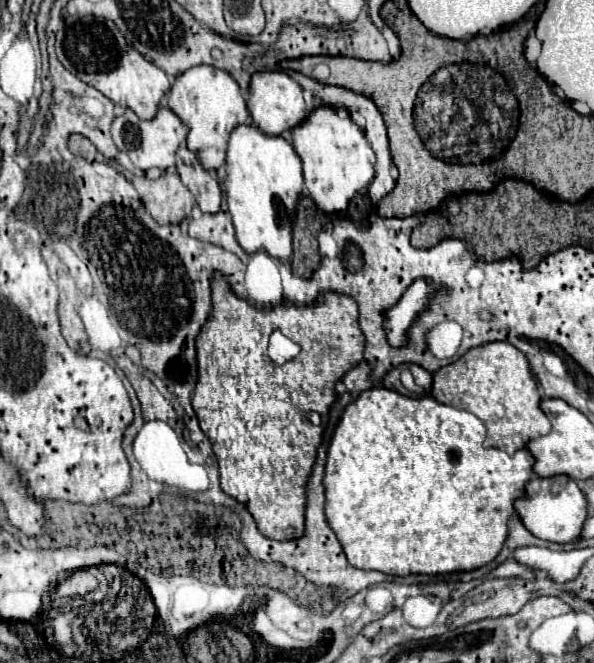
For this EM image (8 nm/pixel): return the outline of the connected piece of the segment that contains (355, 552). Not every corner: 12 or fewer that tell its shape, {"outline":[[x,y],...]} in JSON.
{"outline":[[385,387],[345,407],[325,515],[349,563],[491,563],[533,455]]}

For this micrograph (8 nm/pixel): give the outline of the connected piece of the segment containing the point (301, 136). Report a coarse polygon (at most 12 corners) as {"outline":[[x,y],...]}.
{"outline":[[317,107],[291,131],[305,187],[341,213],[375,177],[361,129]]}

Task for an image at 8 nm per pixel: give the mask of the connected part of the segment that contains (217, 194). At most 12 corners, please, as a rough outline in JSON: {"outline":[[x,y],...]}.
{"outline":[[185,145],[177,171],[203,213],[217,213],[221,187]]}

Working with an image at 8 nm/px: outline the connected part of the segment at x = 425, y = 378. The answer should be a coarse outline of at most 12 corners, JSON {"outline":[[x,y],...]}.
{"outline":[[409,365],[415,383],[431,389],[431,373],[419,367]]}

